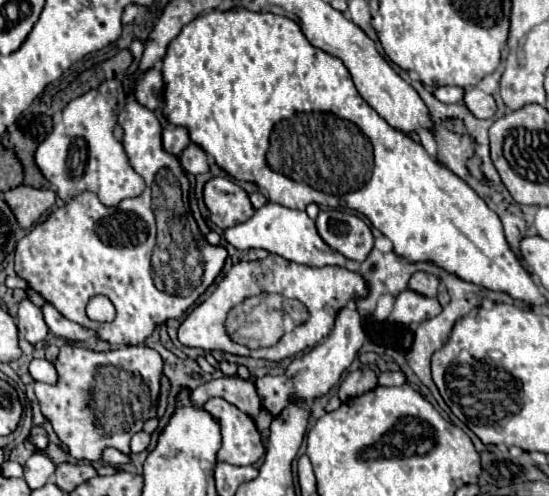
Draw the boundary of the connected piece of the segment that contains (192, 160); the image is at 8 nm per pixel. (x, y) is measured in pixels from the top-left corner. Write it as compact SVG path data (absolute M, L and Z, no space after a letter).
M195 143L187 145L187 149L179 155L179 163L181 163L183 171L187 171L191 175L199 175L199 173L207 173L209 171L207 153Z

